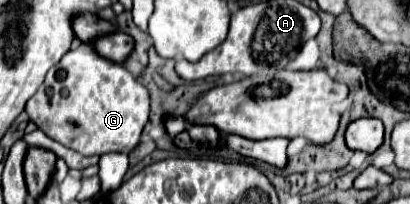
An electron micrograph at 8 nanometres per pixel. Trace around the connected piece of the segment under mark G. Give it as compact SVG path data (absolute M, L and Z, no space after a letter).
M80 44L46 74L44 84L28 100L30 120L60 144L82 156L102 156L108 152L132 152L140 144L142 130L150 114L148 90L116 62L100 58L90 44Z

